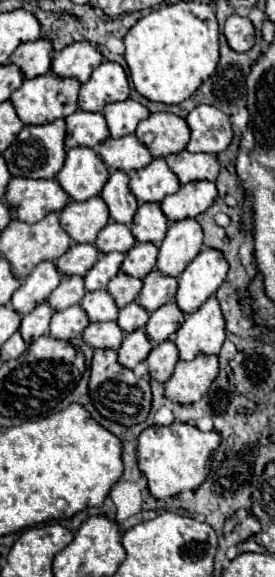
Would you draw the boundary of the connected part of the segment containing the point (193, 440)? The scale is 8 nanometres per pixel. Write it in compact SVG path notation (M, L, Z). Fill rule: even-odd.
M174 422L170 426L150 426L138 436L138 464L148 478L154 498L166 500L184 490L196 490L210 472L210 458L220 446L222 436L216 430L202 432L192 424Z

